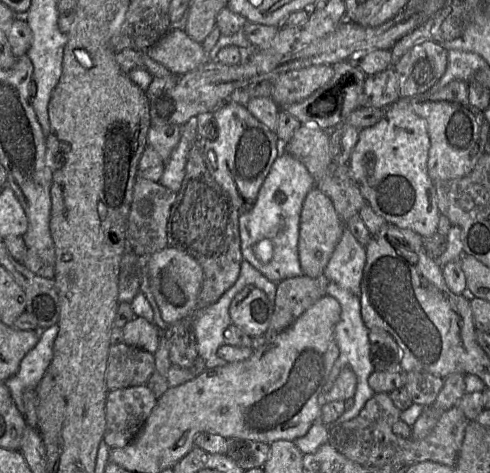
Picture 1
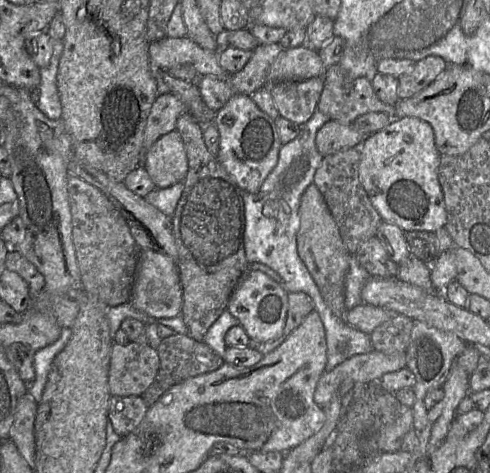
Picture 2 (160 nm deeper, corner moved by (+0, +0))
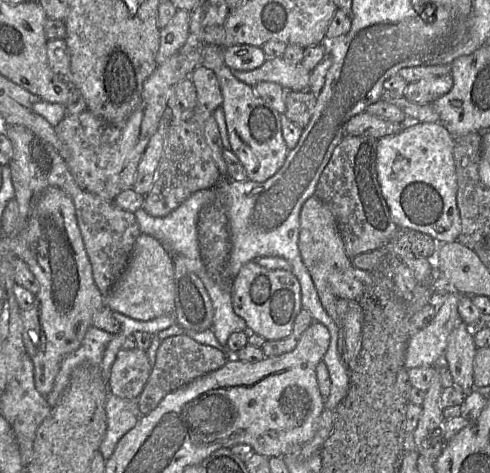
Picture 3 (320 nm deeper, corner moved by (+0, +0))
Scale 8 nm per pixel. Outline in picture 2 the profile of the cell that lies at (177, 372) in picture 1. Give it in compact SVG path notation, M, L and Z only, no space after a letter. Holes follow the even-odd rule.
M180 333L162 339L157 351L160 358L158 374L152 385L142 395L148 407L153 406L172 386L188 378L217 370L225 362L224 358L218 355L204 341L197 341L189 335Z

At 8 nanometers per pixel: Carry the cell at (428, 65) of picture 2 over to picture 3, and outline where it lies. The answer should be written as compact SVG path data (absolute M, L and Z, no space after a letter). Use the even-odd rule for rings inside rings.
M451 74L422 79L407 84L404 98L416 104L432 104L438 98L447 94L453 87Z

